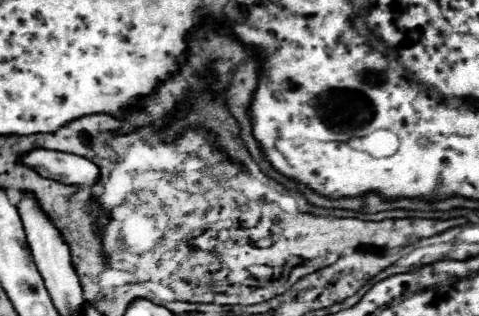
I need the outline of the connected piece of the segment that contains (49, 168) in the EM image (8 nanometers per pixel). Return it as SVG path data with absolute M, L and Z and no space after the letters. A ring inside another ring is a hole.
M34 149L26 153L22 159L28 167L34 167L42 177L54 179L64 185L74 187L90 187L100 181L100 169L86 157L48 151L48 149Z

